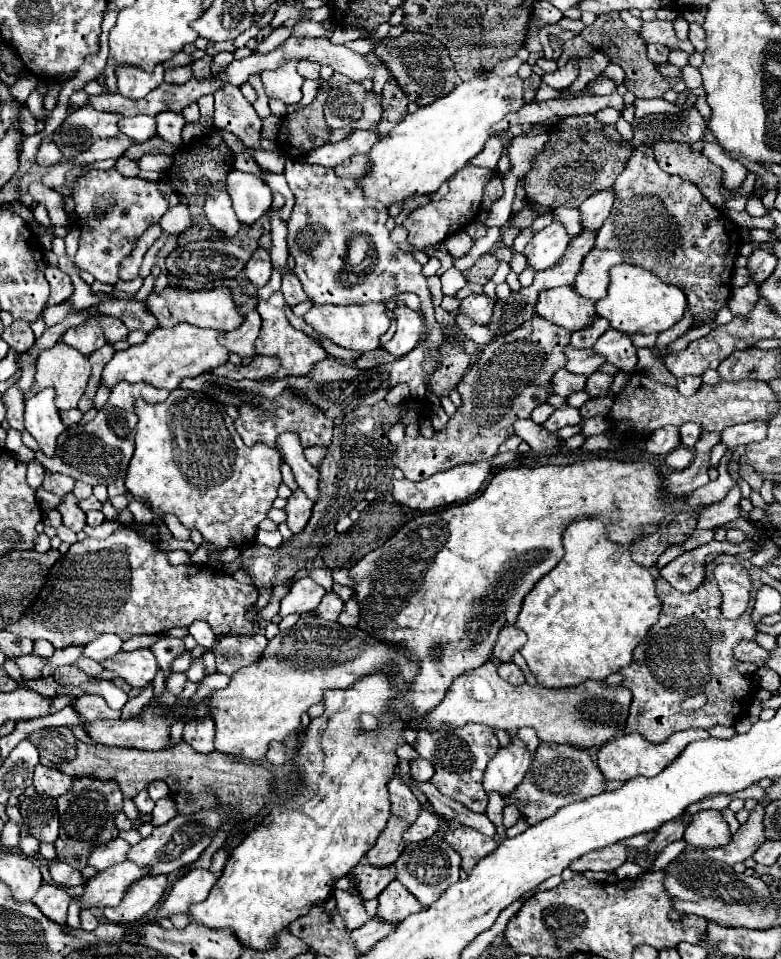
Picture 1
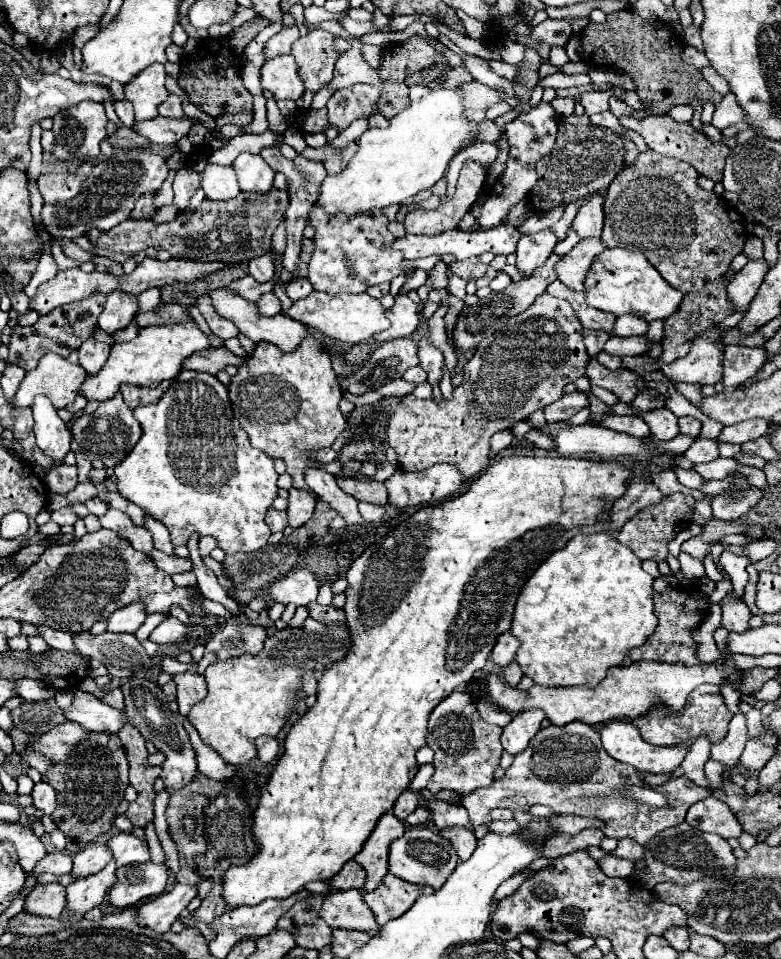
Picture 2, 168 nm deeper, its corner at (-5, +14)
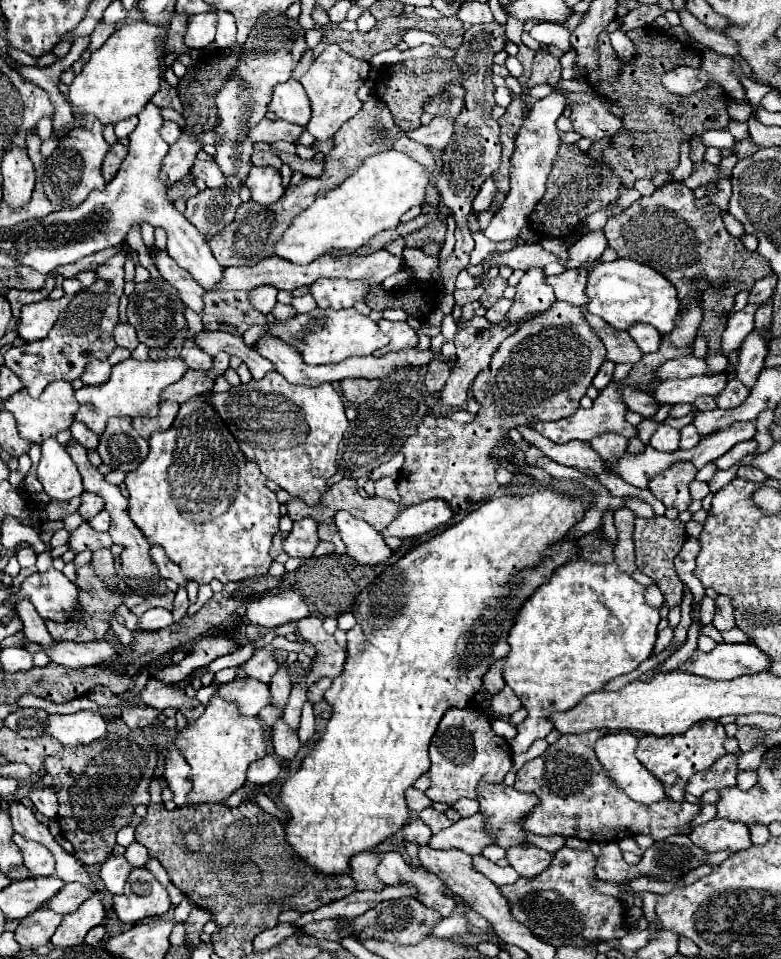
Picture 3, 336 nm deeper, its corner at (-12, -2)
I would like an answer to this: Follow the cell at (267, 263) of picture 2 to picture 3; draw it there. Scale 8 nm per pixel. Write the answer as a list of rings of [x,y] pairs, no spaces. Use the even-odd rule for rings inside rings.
[[[272,286],[254,288],[252,292],[248,292],[248,300],[254,310],[258,310],[260,314],[266,316],[272,312],[272,308],[276,304],[276,288],[272,288]]]

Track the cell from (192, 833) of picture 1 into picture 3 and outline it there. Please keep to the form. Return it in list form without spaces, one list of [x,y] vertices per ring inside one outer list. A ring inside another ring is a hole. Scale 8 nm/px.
[[[108,856],[108,860],[100,868],[100,880],[104,882],[106,890],[116,896],[122,892],[130,870],[132,866],[126,862],[124,856]]]

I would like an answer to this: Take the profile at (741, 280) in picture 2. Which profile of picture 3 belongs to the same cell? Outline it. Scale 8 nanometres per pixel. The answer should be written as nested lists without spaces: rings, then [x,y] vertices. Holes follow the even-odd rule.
[[[748,304],[744,310],[740,310],[728,318],[728,324],[726,324],[726,330],[724,330],[722,342],[720,342],[722,356],[728,356],[730,352],[738,350],[740,344],[744,342],[744,338],[754,330],[754,314],[756,314],[756,306]]]

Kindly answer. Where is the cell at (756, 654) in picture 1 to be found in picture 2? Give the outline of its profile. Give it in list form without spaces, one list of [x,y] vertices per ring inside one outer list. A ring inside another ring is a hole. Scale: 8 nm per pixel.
[[[725,596],[721,602],[721,608],[723,608],[723,628],[727,628],[729,632],[747,632],[749,630],[751,612],[741,600]]]

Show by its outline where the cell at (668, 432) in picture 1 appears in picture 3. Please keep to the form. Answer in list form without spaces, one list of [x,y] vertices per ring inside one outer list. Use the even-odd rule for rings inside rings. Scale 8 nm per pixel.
[[[662,424],[654,436],[650,438],[650,446],[660,450],[660,452],[676,452],[678,450],[678,442],[680,442],[680,434],[678,430]]]

